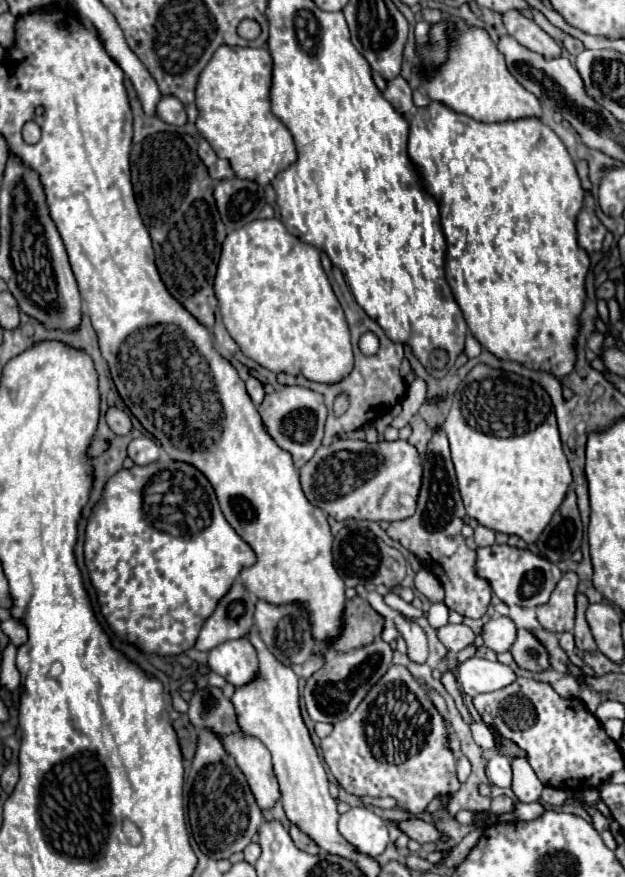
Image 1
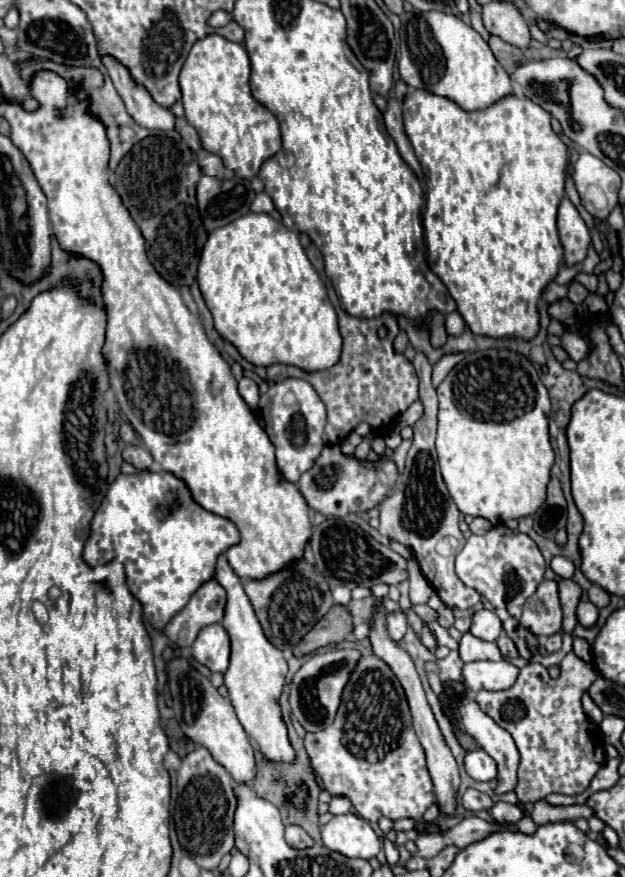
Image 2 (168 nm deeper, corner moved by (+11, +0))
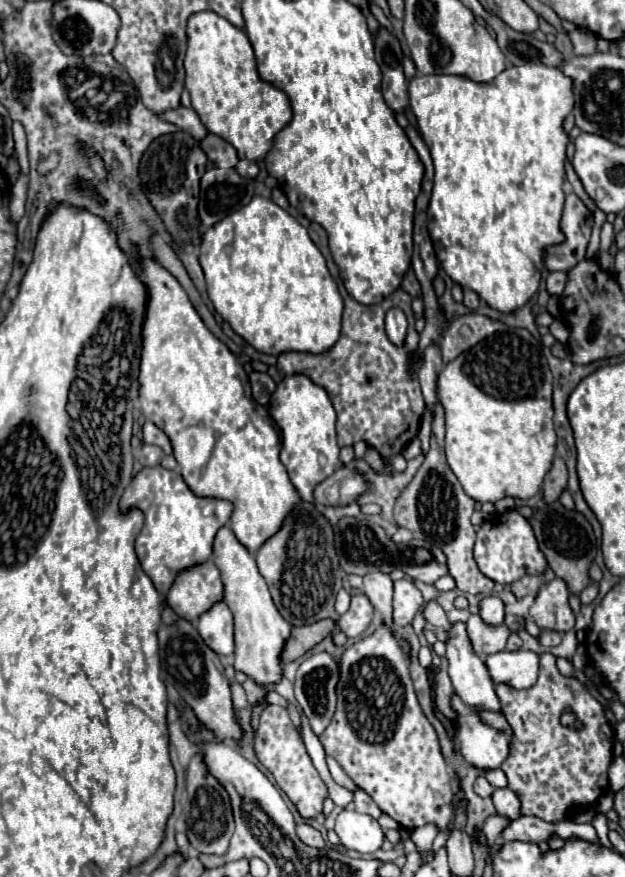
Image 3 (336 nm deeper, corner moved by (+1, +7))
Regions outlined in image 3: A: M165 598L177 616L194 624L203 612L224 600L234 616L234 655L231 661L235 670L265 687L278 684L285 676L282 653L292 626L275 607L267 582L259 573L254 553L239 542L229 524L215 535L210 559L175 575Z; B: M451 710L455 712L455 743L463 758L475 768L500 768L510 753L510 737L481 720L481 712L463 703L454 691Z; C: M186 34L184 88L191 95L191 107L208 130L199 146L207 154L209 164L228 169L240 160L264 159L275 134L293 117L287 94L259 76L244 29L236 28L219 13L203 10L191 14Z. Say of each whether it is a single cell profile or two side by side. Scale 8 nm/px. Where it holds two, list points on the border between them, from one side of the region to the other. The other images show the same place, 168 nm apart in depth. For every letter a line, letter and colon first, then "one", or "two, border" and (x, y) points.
A: two, border (210, 558), (218, 570), (222, 583), (222, 599)
B: one
C: two, border (208, 133), (215, 133), (225, 139), (235, 149), (240, 159)

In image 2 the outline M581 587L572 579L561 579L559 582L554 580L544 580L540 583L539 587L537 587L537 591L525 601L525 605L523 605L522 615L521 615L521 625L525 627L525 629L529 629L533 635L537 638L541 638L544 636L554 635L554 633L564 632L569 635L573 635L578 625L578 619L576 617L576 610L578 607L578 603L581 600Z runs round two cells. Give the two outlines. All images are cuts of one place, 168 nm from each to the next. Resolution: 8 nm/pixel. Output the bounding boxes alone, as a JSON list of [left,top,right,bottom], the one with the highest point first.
[[558,579,581,635],[521,580,562,638]]

